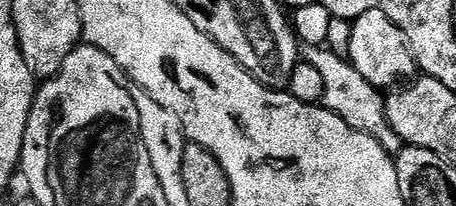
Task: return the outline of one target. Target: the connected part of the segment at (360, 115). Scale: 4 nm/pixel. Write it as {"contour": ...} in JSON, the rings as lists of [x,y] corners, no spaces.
{"contour":[[[328,47],[306,48],[303,57],[318,68],[319,73],[323,75],[324,108],[339,114],[351,128],[374,137],[383,148],[390,151],[402,148],[403,142],[400,135],[394,131],[387,119],[385,97],[378,86],[363,79],[363,75],[359,75],[359,71],[350,61],[340,53],[333,53]]]}

